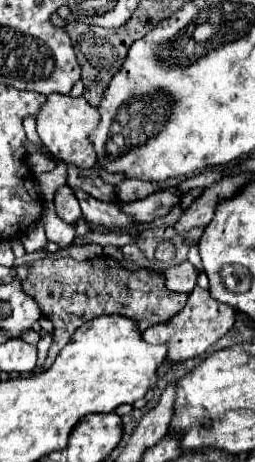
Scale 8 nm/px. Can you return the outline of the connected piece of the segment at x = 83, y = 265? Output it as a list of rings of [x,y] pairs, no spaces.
[[[59,258],[59,260],[37,260],[29,262],[29,276],[23,280],[23,292],[31,296],[43,316],[47,316],[53,326],[53,344],[49,348],[47,360],[43,368],[47,370],[59,350],[71,340],[75,330],[97,316],[107,314],[121,314],[125,318],[131,318],[137,324],[137,330],[143,332],[153,324],[167,322],[177,312],[183,310],[187,302],[187,294],[171,294],[163,286],[163,278],[157,274],[141,268],[137,272],[125,270],[119,262],[107,262],[107,260],[85,260],[75,262],[73,258]]]

